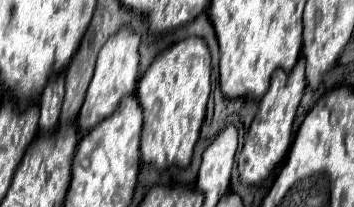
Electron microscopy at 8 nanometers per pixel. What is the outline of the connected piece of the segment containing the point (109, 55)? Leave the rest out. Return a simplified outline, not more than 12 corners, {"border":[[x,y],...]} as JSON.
{"border":[[121,27],[101,47],[77,115],[93,129],[139,79],[139,35]]}

